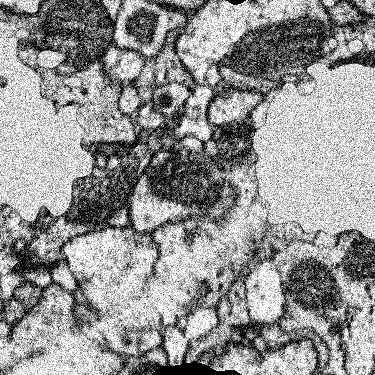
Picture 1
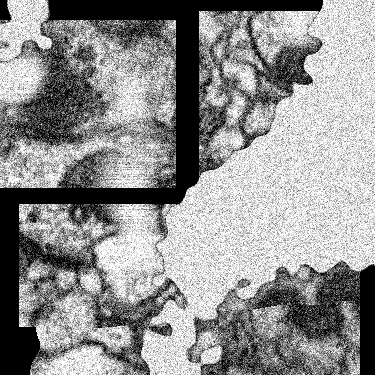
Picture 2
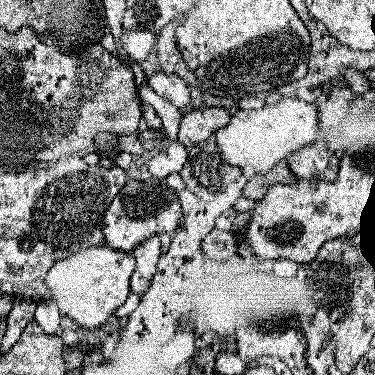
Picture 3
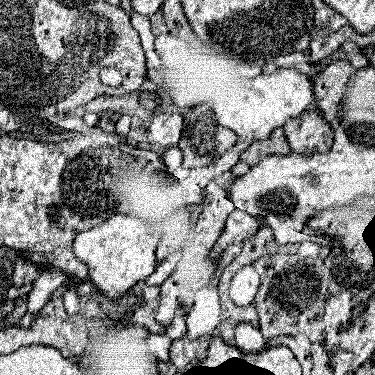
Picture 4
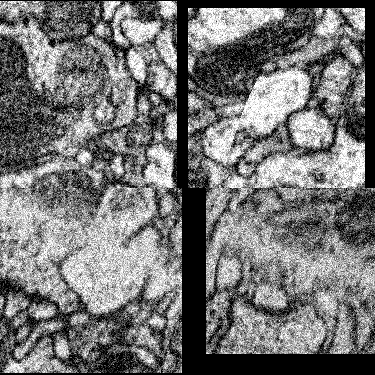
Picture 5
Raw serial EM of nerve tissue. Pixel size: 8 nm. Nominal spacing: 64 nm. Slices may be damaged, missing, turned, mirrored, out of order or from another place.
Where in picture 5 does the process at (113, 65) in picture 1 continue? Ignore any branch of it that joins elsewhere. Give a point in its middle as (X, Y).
(139, 31)

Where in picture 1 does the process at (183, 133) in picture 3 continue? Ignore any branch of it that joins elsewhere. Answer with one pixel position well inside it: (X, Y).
(230, 105)

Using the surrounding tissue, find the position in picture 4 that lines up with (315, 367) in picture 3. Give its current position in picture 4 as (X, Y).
(336, 353)

